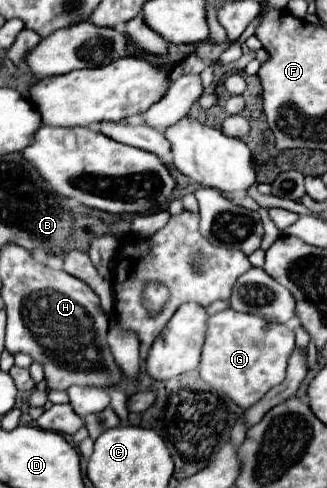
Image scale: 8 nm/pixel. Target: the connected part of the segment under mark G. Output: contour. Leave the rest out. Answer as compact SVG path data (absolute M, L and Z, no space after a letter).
M231 307L209 317L201 349L199 375L213 389L225 393L241 409L255 405L271 387L285 379L287 361L295 349L295 333L289 325L239 313Z

